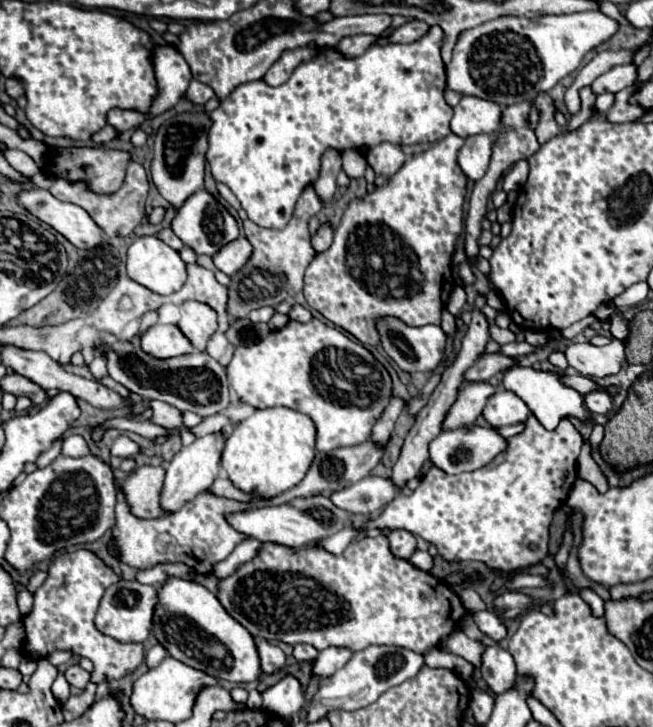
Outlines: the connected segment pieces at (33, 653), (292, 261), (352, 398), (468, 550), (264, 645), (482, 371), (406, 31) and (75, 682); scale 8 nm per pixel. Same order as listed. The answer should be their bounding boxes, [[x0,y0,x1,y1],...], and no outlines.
[[21,548,145,684],[229,186,321,318],[227,318,391,452],[315,416,583,572],[257,638,287,674],[465,354,519,382],[377,20,427,46],[65,666,89,690]]

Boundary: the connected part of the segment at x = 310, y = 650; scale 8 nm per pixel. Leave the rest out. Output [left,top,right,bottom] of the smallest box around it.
[293,644,317,660]

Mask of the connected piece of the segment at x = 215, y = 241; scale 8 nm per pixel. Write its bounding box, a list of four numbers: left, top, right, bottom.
[171,190,239,256]

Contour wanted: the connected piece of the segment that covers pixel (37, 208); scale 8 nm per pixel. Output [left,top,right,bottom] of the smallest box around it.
[19,188,105,250]

